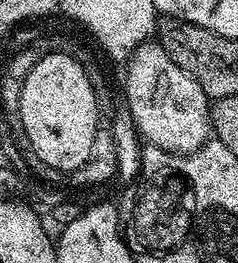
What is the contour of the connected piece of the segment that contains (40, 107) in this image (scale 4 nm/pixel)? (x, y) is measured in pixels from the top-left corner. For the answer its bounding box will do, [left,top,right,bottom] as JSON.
[20,53,101,172]

